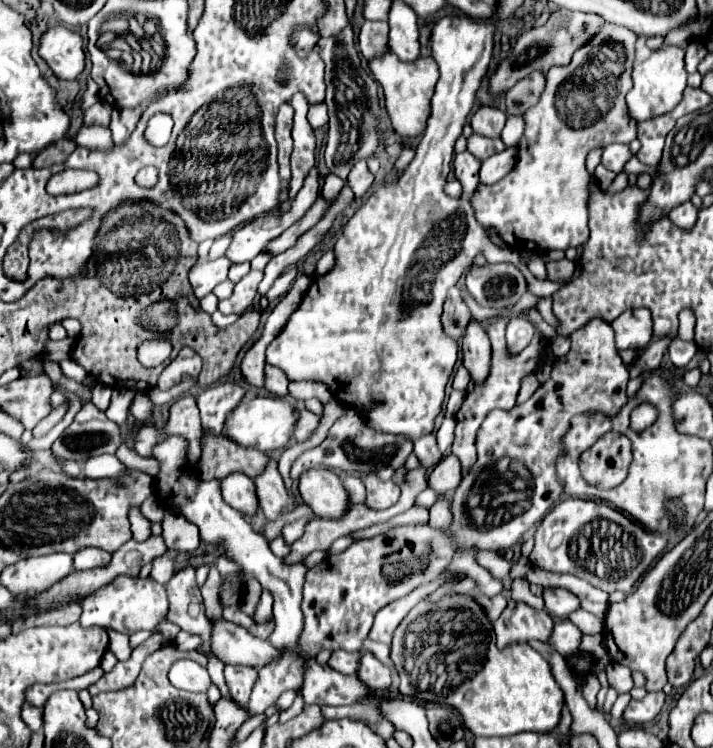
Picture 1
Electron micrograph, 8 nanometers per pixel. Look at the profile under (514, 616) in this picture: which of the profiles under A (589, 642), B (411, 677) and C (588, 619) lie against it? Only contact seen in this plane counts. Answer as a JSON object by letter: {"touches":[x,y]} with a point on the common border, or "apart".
{"A":"apart","B":{"touches":[507,644]},"C":"apart"}

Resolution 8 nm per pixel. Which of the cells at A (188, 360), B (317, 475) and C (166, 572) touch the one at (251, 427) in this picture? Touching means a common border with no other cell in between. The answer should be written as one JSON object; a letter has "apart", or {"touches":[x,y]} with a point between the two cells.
{"A":"apart","B":"apart","C":"apart"}

